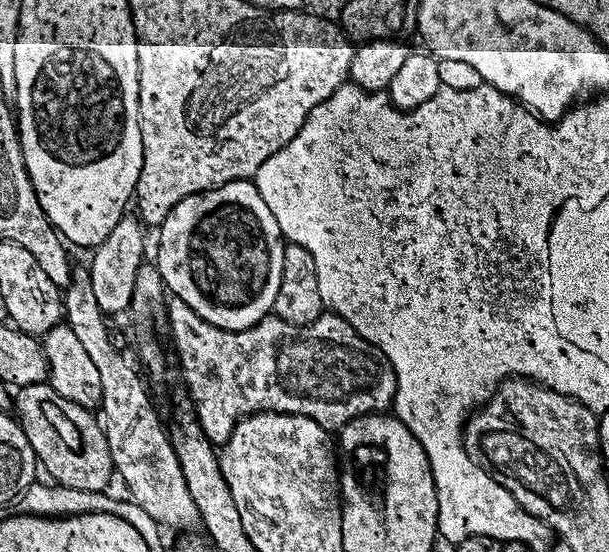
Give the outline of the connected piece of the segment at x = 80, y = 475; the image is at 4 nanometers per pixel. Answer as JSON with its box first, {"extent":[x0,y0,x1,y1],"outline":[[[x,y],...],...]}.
{"extent":[18,383,116,492],"outline":[[[48,383],[41,385],[23,385],[18,397],[18,411],[22,415],[20,424],[26,433],[26,440],[32,443],[33,456],[40,462],[41,468],[51,473],[53,480],[64,488],[76,488],[80,491],[100,492],[109,490],[110,480],[115,480],[116,470],[112,451],[108,447],[106,430],[103,422],[94,418],[95,414],[83,405],[72,403],[72,399],[64,399]]]}

